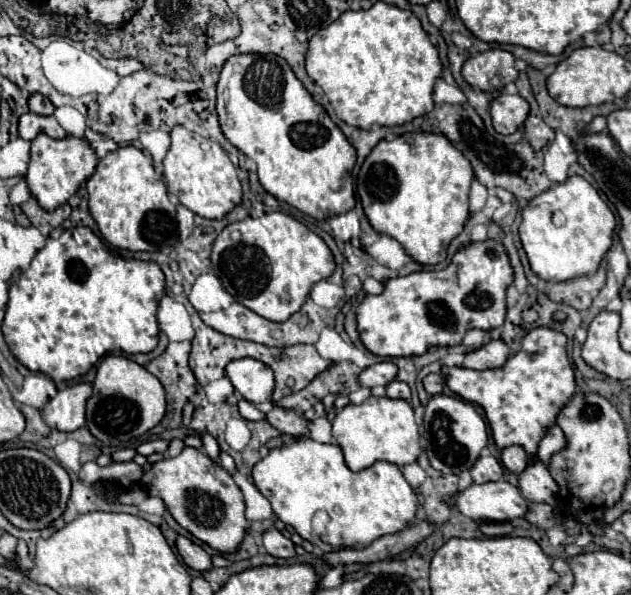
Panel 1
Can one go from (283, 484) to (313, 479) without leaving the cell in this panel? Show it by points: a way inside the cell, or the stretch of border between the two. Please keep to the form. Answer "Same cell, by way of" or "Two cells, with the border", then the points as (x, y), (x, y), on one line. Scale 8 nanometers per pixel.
Same cell, by way of (298, 485)

